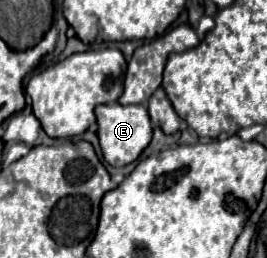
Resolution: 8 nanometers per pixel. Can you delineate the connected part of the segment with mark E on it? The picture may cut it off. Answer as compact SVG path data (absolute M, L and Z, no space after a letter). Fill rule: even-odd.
M105 103L95 109L97 115L97 137L103 151L103 159L113 167L123 167L133 163L141 151L149 145L153 127L149 121L149 113L145 105L119 105L119 103Z

